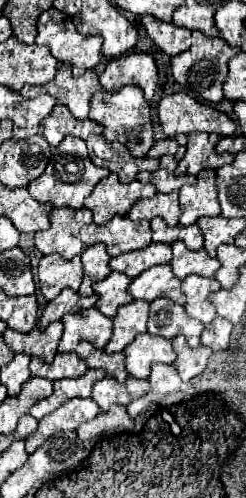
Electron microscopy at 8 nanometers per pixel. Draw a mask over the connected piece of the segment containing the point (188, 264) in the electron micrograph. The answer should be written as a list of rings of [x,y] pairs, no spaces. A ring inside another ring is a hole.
[[[182,240],[172,244],[172,252],[174,252],[174,258],[170,264],[174,274],[180,280],[184,280],[188,274],[200,274],[200,276],[212,278],[214,272],[220,268],[220,262],[216,258],[210,258],[204,248],[192,252],[182,244]]]

